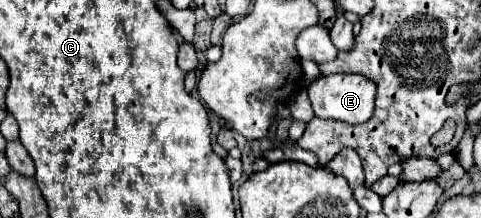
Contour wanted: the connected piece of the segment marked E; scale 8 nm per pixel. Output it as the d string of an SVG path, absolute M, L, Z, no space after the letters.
M329 74L317 78L309 86L309 100L313 104L315 116L319 118L331 118L339 122L349 122L349 124L363 124L367 118L373 116L373 106L375 106L375 90L377 86L363 78L361 74Z

